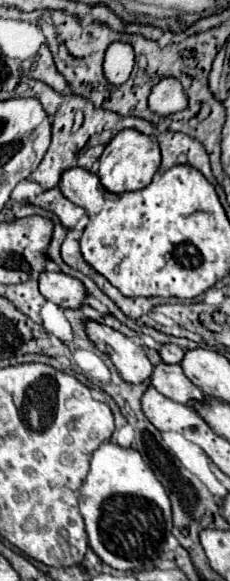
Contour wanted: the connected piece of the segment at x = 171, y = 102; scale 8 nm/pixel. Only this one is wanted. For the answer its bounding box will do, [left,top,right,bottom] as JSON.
[148,77,188,115]

